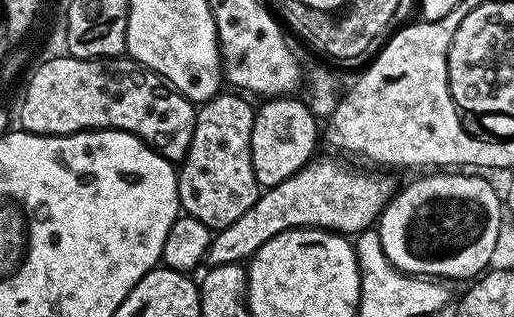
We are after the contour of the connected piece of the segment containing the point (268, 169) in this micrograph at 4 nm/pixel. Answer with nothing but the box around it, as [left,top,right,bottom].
[251,95,319,187]

